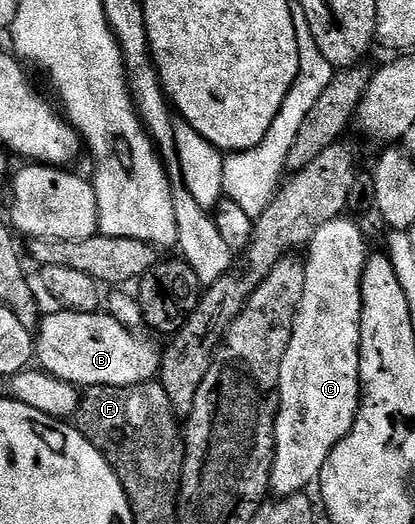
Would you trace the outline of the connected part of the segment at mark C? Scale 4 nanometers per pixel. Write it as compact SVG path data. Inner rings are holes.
M337 219L318 227L314 239L306 246L308 257L304 261L306 271L306 291L302 291L302 303L296 309L294 327L290 335L290 347L286 347L286 355L282 359L282 371L280 372L280 408L276 411L276 450L272 460L272 480L270 489L277 498L289 497L295 493L303 493L309 487L308 484L319 478L326 459L334 451L336 444L352 429L356 413L360 410L360 320L362 319L362 271L370 256L370 248L364 242L364 233L352 221Z

